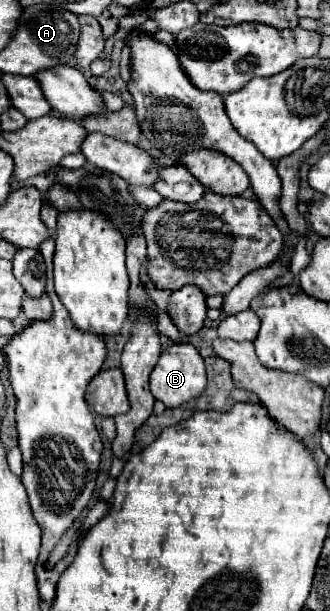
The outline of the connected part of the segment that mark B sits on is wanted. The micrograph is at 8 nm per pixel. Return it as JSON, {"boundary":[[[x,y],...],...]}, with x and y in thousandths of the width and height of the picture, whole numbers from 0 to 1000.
{"boundary":[[[521,561],[491,574],[485,591],[473,594],[467,607],[455,610],[455,640],[461,646],[491,656],[503,666],[545,666],[624,637],[624,604],[618,588],[606,584],[600,571],[582,561]]]}

